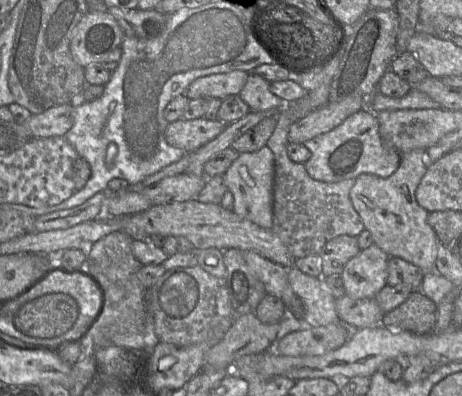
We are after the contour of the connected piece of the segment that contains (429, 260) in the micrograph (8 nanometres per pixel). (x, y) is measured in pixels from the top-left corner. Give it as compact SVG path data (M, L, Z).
M414 149L401 154L399 167L391 176L381 178L373 174L360 174L354 179L354 185L350 190L352 205L361 217L365 229L371 233L374 244L390 257L402 258L418 266L424 273L435 271L439 246L436 233L427 220L429 212L418 204L415 197L416 189L427 168L425 165L425 150Z

